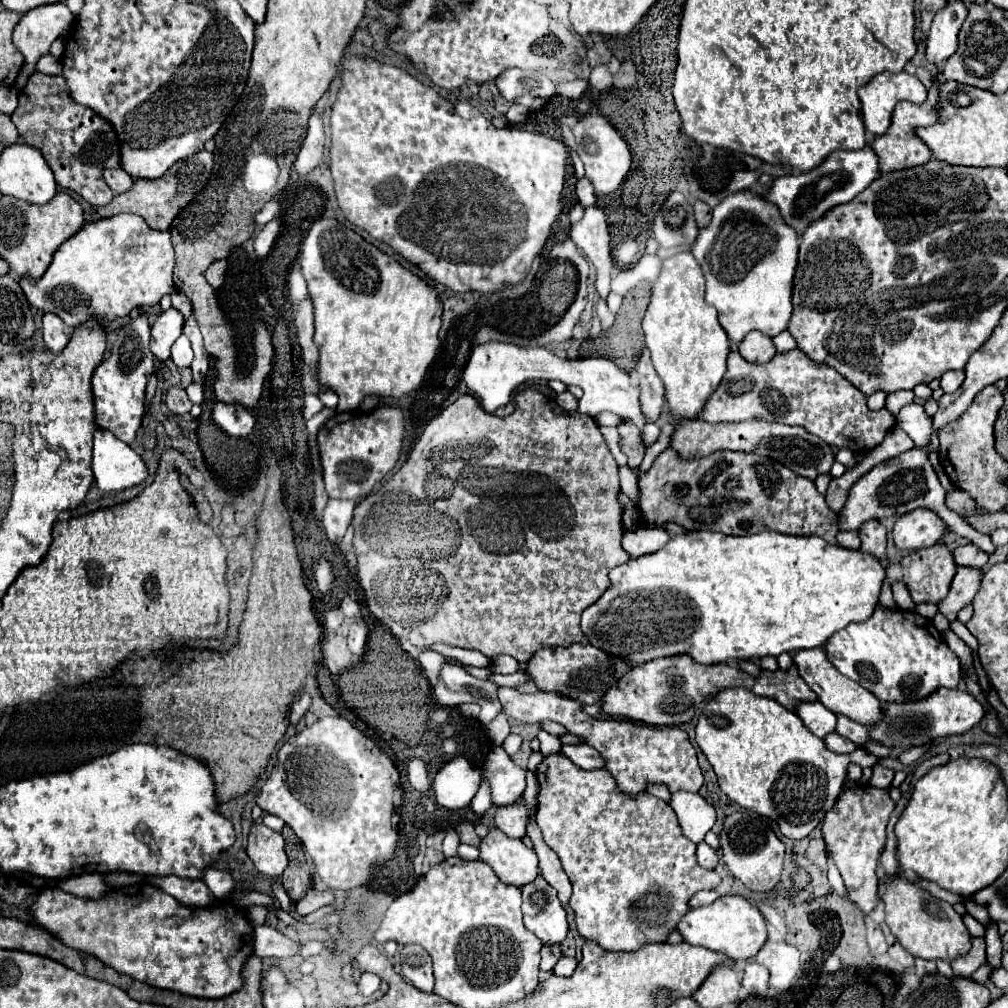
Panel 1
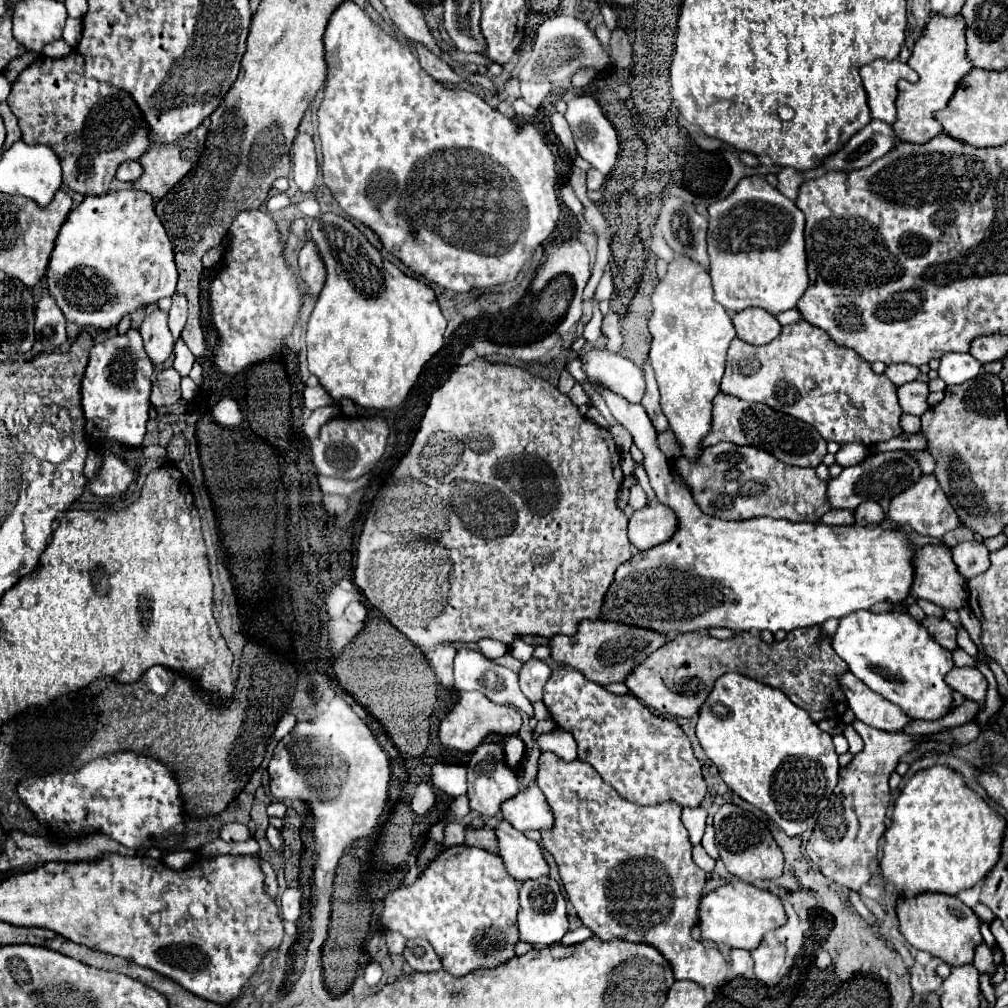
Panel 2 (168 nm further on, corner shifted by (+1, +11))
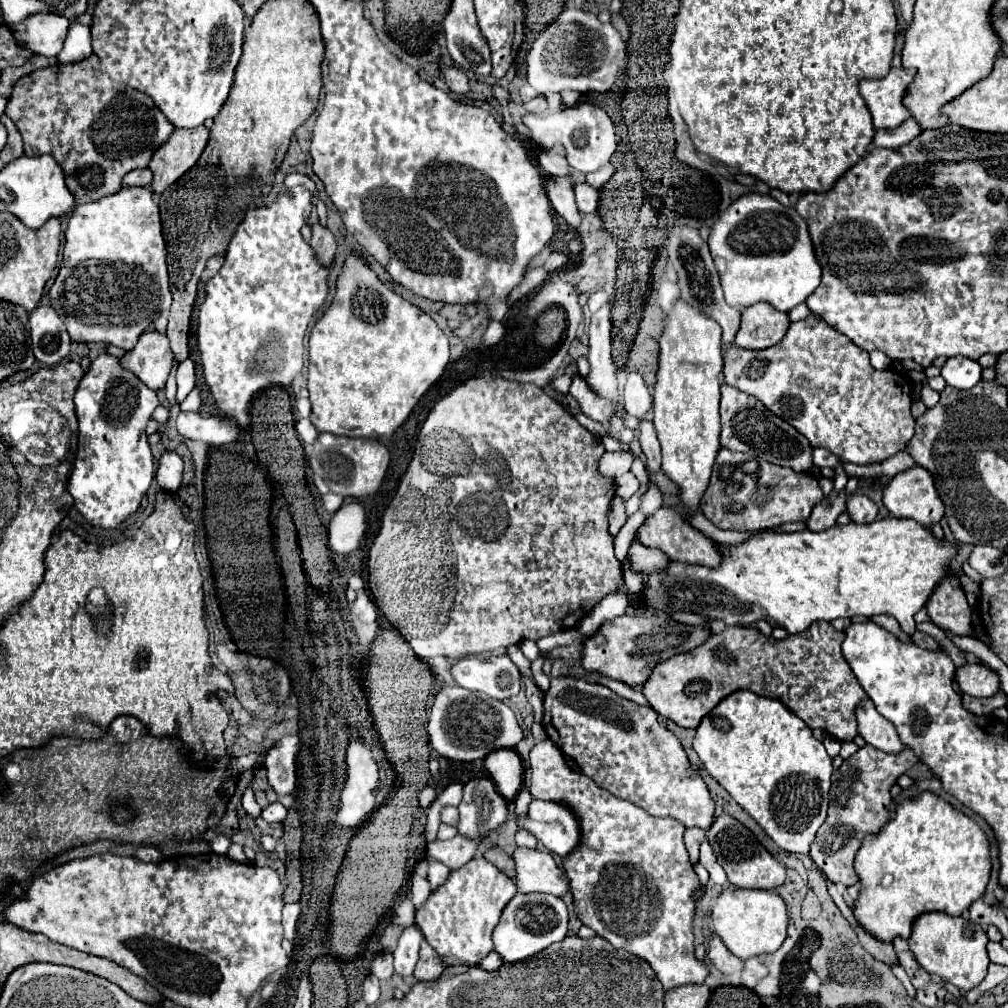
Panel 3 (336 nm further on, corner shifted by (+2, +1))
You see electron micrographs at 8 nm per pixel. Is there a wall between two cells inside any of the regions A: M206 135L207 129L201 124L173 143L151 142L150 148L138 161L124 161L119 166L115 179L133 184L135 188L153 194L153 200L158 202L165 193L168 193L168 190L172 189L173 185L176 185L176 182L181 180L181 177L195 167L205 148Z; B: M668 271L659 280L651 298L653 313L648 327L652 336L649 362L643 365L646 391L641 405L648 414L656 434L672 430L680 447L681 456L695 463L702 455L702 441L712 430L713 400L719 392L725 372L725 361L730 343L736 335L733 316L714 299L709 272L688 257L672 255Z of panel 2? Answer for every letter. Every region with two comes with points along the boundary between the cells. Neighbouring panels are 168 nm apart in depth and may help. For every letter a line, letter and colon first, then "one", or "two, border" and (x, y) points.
A: two, border (138, 160), (143, 170), (141, 175), (132, 183)
B: two, border (649, 361), (658, 389), (659, 406), (667, 420), (669, 429)

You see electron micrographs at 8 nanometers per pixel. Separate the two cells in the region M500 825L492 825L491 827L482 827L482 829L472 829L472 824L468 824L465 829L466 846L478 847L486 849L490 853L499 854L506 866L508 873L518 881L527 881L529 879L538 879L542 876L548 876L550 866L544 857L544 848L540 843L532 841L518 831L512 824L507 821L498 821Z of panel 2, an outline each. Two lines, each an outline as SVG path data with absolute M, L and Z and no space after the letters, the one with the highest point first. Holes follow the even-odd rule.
M507 821L494 825L499 855L508 873L518 881L548 876L550 866L544 857L544 848L532 841Z
M468 824L465 829L465 844L499 854L498 839L492 824L491 827L486 825L482 829L472 829L472 824Z

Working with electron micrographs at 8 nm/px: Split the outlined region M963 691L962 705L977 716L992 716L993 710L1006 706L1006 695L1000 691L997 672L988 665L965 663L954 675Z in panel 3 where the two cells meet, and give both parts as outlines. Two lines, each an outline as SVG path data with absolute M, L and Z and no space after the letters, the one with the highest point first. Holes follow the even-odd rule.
M965 663L956 669L954 679L963 694L971 697L988 698L1000 691L997 672L988 665Z
M1001 691L988 698L975 698L969 695L962 697L963 708L977 716L992 716L993 710L1006 706L1006 701L1006 695Z

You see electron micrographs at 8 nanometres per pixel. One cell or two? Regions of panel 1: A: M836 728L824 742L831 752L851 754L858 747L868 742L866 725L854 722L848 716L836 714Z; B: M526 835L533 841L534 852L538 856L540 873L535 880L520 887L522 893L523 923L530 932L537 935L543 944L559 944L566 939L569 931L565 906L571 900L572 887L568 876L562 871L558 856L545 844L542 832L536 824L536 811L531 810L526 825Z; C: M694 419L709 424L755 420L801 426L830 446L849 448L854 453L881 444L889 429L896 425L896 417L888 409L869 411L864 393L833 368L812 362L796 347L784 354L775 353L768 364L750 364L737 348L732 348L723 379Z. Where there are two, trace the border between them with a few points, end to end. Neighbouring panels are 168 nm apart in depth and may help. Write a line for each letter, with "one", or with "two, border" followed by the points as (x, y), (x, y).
A: two, border (835, 731), (845, 736), (857, 747)
B: two, border (539, 873), (550, 883), (557, 893), (557, 899), (564, 906)
C: one

